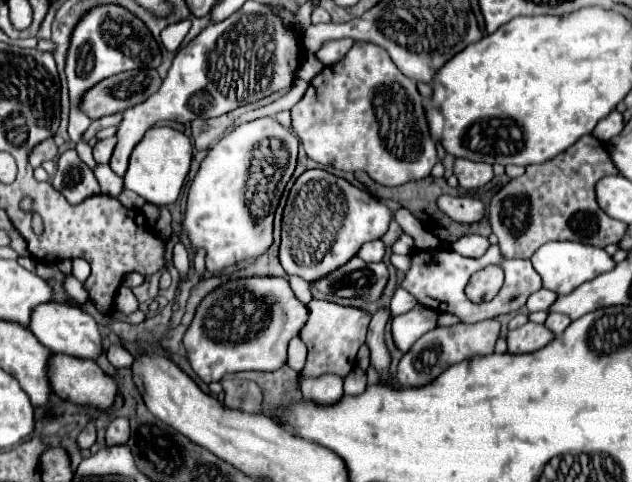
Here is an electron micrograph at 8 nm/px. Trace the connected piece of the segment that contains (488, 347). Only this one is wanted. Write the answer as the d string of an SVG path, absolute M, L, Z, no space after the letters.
M486 319L486 321L478 321L478 323L470 323L470 325L456 323L450 327L436 327L436 329L428 331L426 335L422 335L414 343L414 347L410 347L410 351L402 355L402 359L398 363L396 379L400 385L406 385L406 387L426 385L426 383L434 381L440 373L444 373L450 365L460 363L460 361L472 357L474 353L478 353L478 355L494 353L494 345L496 345L498 335L500 335L500 321L498 319Z

